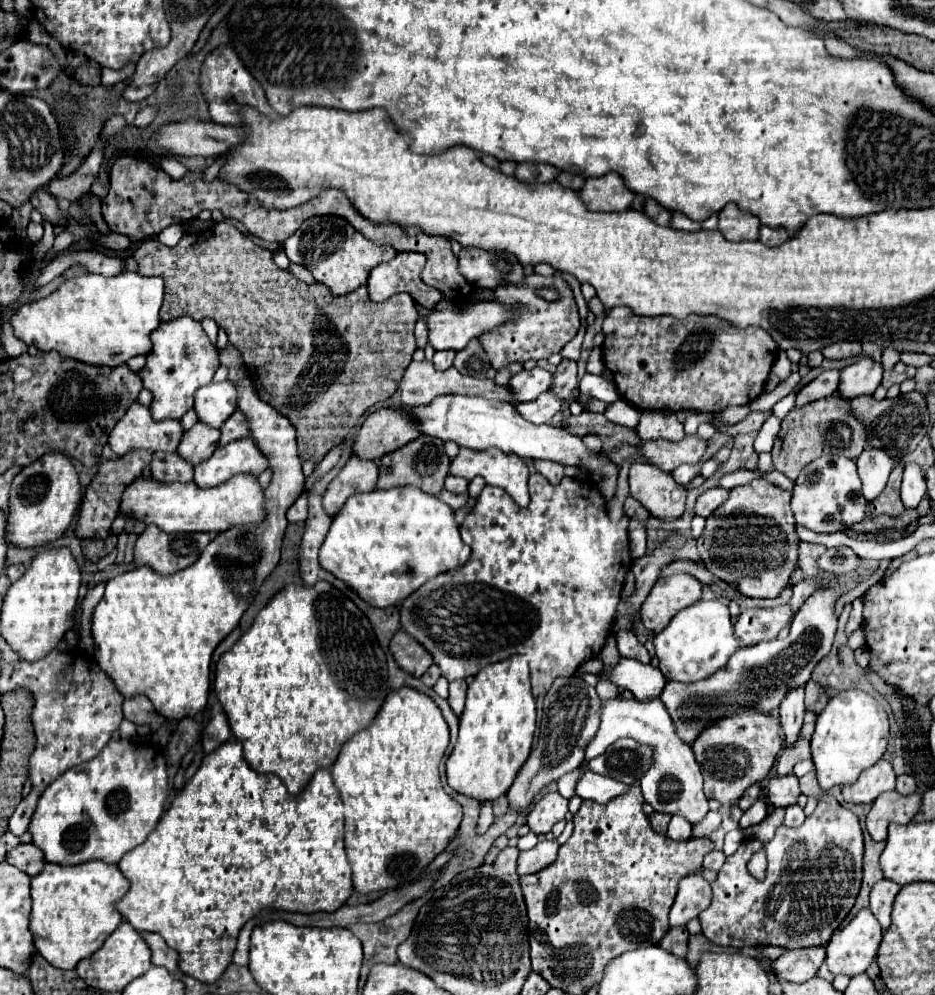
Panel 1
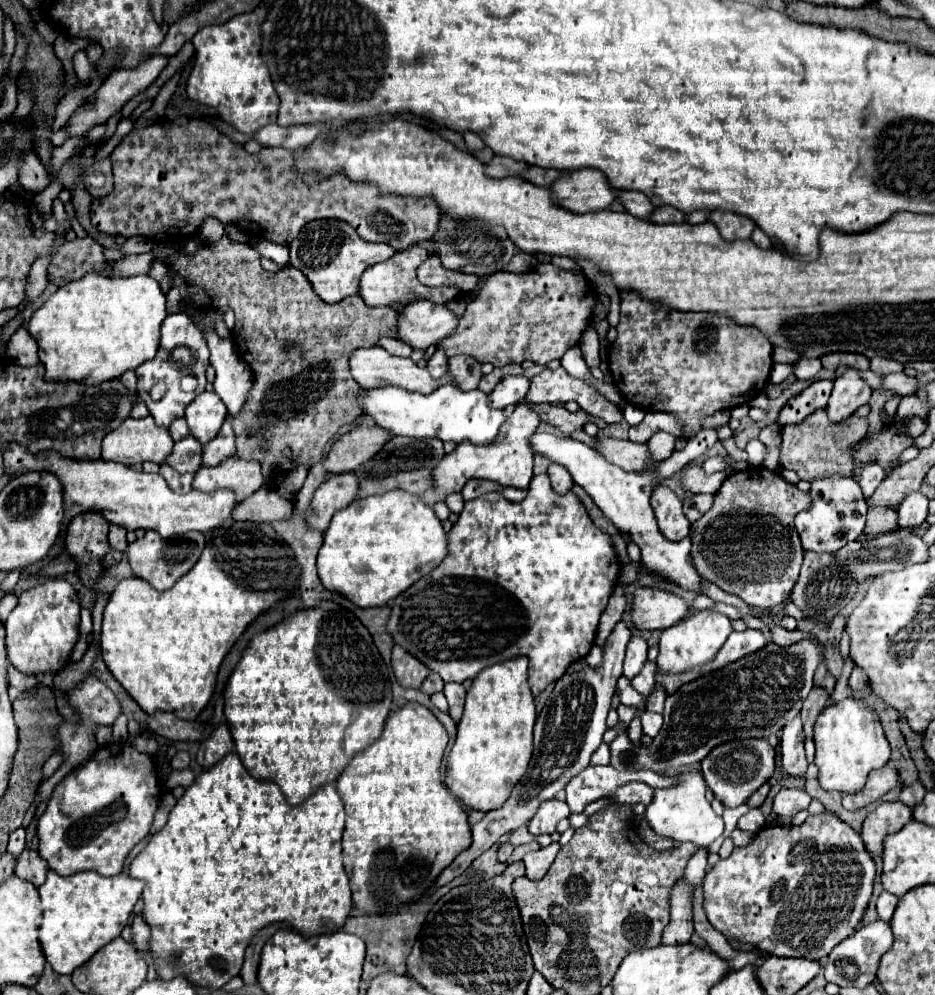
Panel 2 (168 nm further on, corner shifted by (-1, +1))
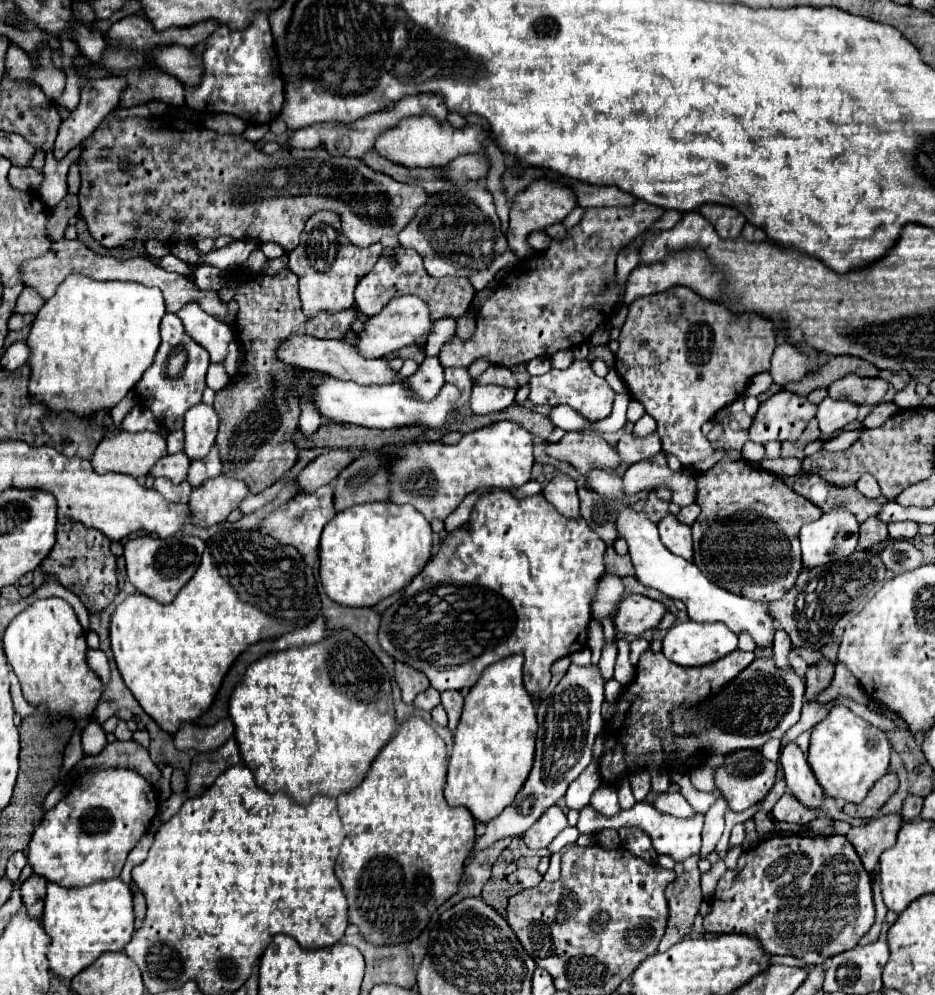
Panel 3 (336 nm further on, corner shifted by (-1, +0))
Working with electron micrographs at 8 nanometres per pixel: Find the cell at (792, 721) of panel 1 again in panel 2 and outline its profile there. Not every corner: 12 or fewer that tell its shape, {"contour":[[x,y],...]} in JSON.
{"contour":[[791,720],[779,742],[781,766],[807,778],[801,720]]}

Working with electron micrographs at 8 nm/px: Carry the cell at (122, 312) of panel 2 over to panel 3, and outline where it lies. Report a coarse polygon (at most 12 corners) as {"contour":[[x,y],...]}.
{"contour":[[67,277],[31,325],[31,393],[111,409],[161,345],[163,293]]}

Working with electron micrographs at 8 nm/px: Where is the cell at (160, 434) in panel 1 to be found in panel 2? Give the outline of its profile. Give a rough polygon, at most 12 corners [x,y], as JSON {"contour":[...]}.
{"contour":[[151,416],[103,438],[103,460],[161,464],[171,454],[169,430]]}

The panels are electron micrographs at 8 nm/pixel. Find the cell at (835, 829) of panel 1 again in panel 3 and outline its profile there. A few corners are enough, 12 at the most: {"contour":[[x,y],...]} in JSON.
{"contour":[[779,835],[723,873],[707,933],[807,965],[855,947],[871,875],[845,835]]}

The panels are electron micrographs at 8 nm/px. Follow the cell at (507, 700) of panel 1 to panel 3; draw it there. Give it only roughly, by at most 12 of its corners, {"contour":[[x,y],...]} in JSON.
{"contour":[[521,655],[465,697],[445,799],[481,823],[515,799],[537,719]]}

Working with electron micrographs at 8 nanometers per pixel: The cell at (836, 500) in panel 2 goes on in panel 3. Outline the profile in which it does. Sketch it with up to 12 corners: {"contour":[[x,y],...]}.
{"contour":[[831,507],[801,527],[803,565],[849,557],[857,517]]}

